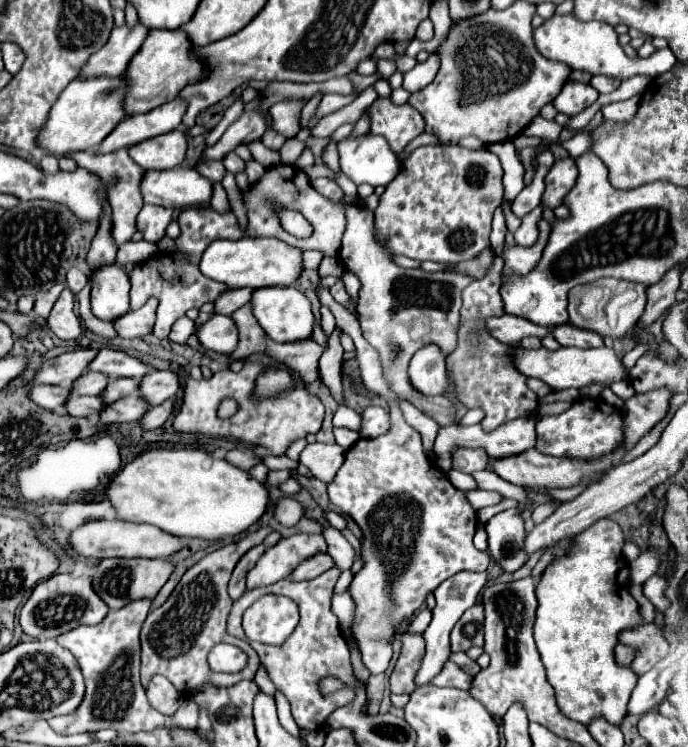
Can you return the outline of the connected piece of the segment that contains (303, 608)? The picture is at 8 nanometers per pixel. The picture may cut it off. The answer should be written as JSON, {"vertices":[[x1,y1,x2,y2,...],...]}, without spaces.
{"vertices":[[332,567,324,575,310,579,310,581,294,583,290,579,282,579,268,587,248,589,236,603,233,603,227,620,227,632,232,637,248,641,242,628,242,617,244,611,256,599,260,599,262,595,268,595,268,593,276,593,276,595,288,595,290,599,294,599,298,603,298,607,300,607,298,631,294,631,282,645,264,645,264,643,256,643,256,641,248,641,248,643,260,655,260,661,262,661,262,665,266,665,274,685,288,697,288,701,292,705,292,717,296,719,298,727,302,727,306,731,320,729,326,723,326,717,334,709,344,707,346,703,354,701,354,693,350,689,344,689,342,693,332,693,332,695,320,695,320,691,318,691,318,679,322,679,326,675,336,675,344,683,350,683,350,651,348,651,346,639,342,635,338,617,330,609,330,601,332,601,334,585,336,585,338,577,340,577,340,569]]}

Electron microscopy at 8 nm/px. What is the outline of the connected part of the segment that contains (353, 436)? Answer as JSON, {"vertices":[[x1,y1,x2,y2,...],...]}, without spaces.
{"vertices":[[335,427,333,429,333,434,335,442,345,450,348,450,360,438,359,433,347,428]]}

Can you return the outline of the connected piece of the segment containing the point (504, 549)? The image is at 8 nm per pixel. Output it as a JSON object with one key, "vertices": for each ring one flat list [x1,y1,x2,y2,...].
{"vertices":[[506,509,502,513,496,513,486,523,486,533,488,533,488,551,498,561,502,571,514,573,526,563,528,557,522,551,526,531,518,509]]}

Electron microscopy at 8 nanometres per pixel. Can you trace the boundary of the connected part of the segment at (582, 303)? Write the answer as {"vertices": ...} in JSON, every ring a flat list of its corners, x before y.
{"vertices":[[598,279,586,285,576,285,570,293,568,293,568,313,570,313,570,323,578,329,586,329,586,331,596,331,602,337,612,337,612,339,620,339,624,337,630,329,636,327,638,319,644,313,646,307,646,285,636,285,636,293,638,299,632,301,632,297,622,297,622,283,626,285,628,281,622,279]]}

